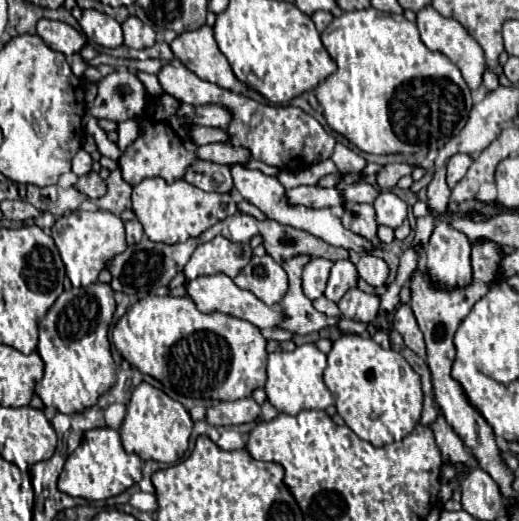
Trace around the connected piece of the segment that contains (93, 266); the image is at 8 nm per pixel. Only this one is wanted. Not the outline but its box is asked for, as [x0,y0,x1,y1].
[51,212,127,286]

